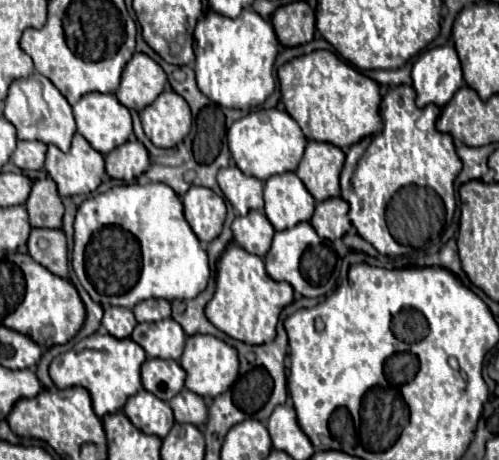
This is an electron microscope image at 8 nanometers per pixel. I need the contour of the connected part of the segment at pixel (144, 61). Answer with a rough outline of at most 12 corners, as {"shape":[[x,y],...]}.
{"shape":[[135,52],[115,96],[141,112],[163,92],[167,74]]}

